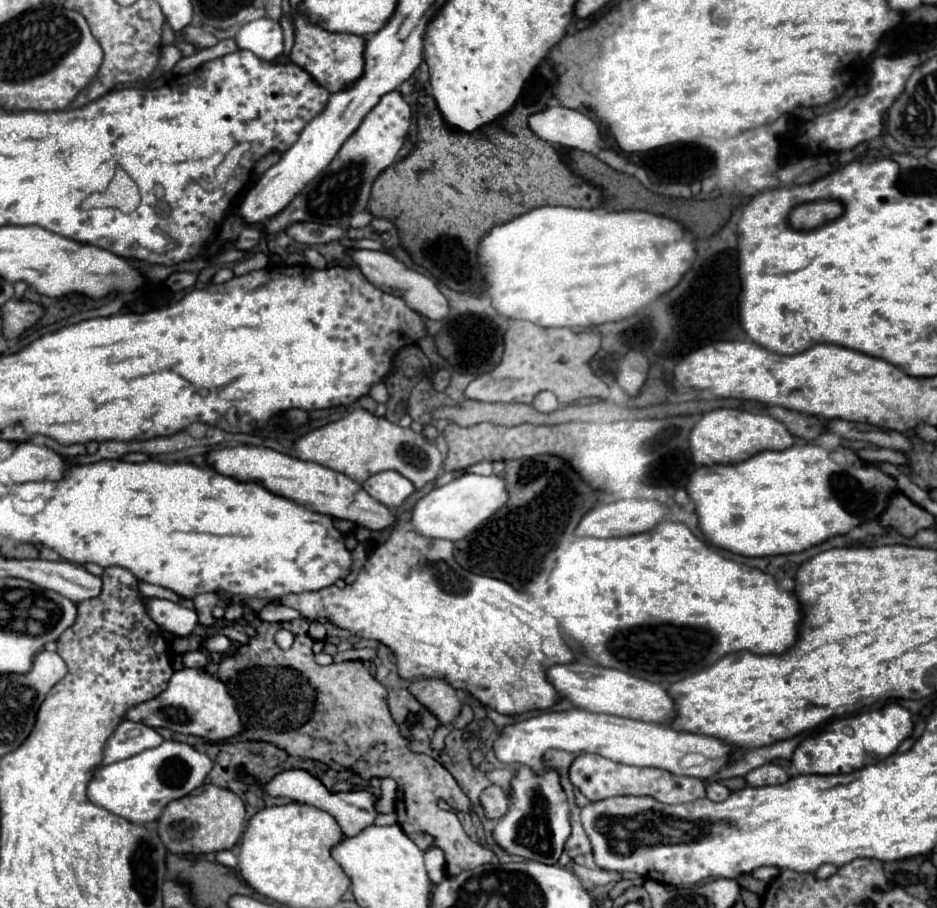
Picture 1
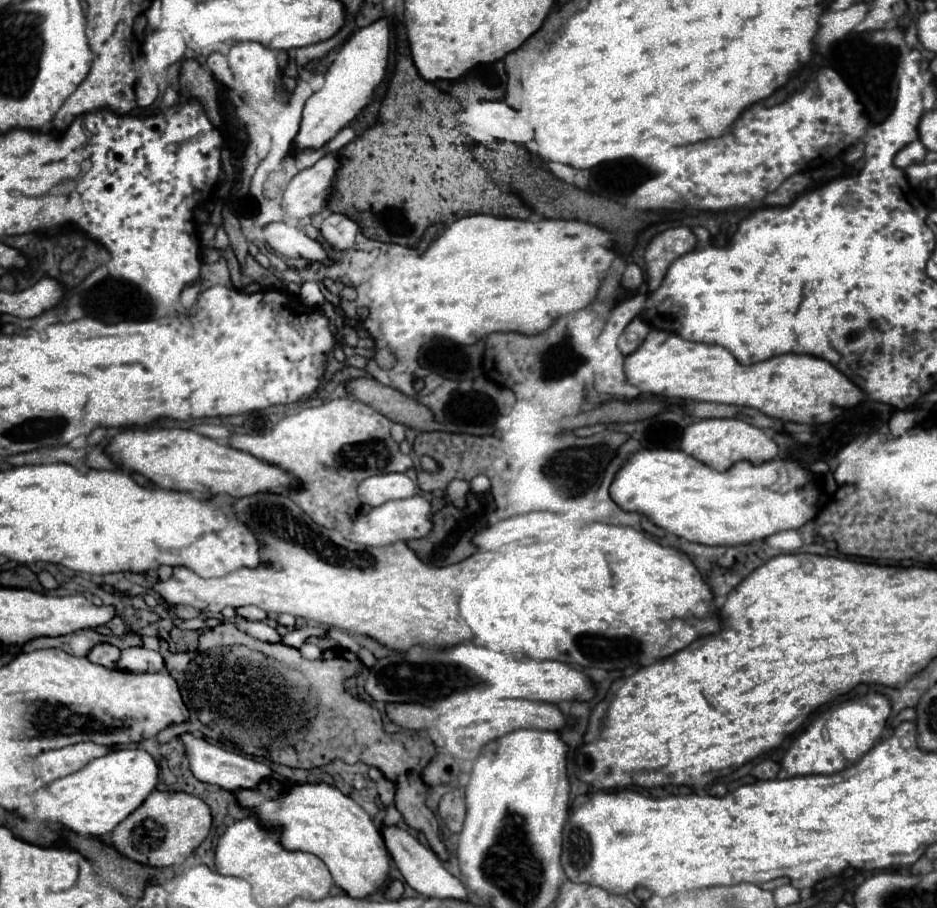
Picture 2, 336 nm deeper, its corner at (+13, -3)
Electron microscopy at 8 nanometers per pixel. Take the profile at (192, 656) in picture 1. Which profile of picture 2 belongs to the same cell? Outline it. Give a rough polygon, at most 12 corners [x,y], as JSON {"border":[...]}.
{"border":[[123,649],[119,667],[131,673],[165,669],[159,651]]}

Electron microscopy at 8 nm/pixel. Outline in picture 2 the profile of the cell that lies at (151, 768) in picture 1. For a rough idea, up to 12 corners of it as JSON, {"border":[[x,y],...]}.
{"border":[[119,749],[33,795],[35,819],[111,833],[159,783]]}

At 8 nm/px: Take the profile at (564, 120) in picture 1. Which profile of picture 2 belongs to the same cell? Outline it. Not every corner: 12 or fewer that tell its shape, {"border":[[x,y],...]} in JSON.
{"border":[[505,101],[473,103],[457,113],[469,133],[519,145],[533,141]]}

